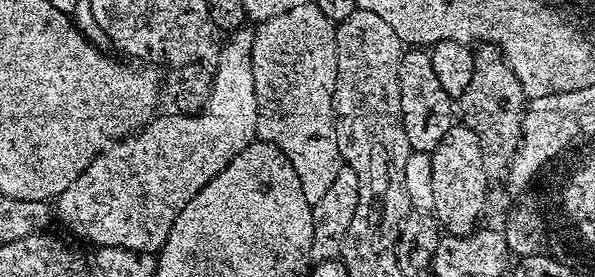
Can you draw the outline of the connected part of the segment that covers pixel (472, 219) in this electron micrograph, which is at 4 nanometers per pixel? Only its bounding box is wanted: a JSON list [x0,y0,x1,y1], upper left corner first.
[431,123,489,237]

